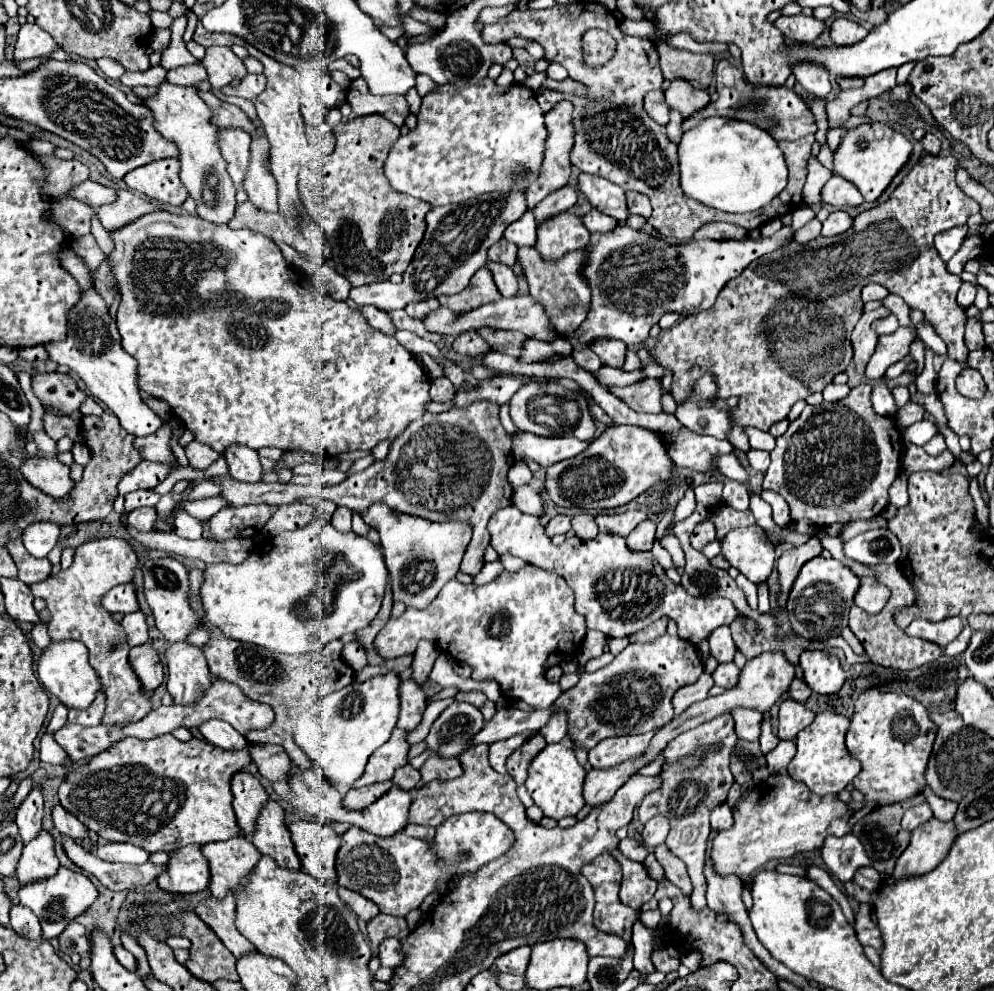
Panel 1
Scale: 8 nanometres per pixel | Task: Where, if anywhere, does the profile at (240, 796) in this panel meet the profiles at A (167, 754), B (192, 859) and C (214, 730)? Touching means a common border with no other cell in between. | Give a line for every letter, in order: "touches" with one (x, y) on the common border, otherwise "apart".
A: touches (232, 801)
B: apart
C: apart

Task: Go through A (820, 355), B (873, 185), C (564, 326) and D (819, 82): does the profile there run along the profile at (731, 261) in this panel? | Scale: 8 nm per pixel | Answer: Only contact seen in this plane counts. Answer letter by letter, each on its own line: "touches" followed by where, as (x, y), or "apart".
A: touches (733, 278)
B: apart
C: touches (588, 290)
D: apart

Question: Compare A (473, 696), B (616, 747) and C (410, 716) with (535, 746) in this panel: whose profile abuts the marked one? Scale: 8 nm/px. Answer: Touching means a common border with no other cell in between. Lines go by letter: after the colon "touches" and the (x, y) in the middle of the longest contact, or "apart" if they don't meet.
A: apart
B: apart
C: apart

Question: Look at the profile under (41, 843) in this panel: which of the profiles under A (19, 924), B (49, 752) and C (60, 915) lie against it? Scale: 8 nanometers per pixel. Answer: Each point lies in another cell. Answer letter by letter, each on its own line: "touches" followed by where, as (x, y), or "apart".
A: apart
B: apart
C: touches (41, 881)

